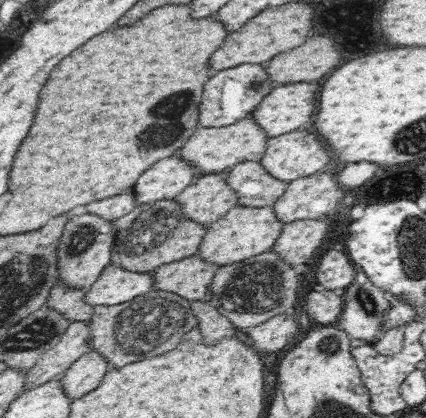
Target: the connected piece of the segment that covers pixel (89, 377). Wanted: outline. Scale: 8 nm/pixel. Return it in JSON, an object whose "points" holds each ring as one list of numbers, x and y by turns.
{"points":[[93,348,66,370,63,384,71,398,76,399,95,390,111,368,109,357,98,348]]}

